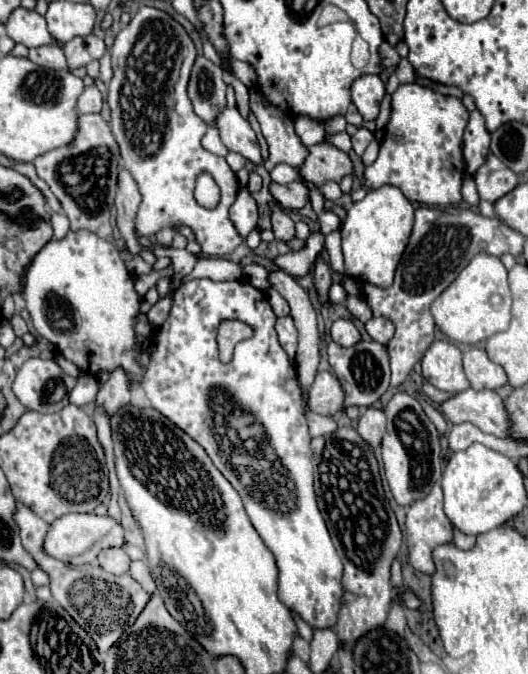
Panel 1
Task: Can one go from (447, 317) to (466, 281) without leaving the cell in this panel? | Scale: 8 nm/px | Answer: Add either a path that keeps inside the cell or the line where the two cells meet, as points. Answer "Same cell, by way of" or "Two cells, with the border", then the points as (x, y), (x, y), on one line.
Same cell, by way of (460, 304)

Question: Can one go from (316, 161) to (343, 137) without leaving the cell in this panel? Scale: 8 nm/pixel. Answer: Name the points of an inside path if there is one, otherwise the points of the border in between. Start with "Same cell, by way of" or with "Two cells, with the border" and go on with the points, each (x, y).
Two cells, with the border (324, 141), (331, 144), (331, 146), (335, 146), (335, 148), (342, 150), (343, 152), (349, 153)

